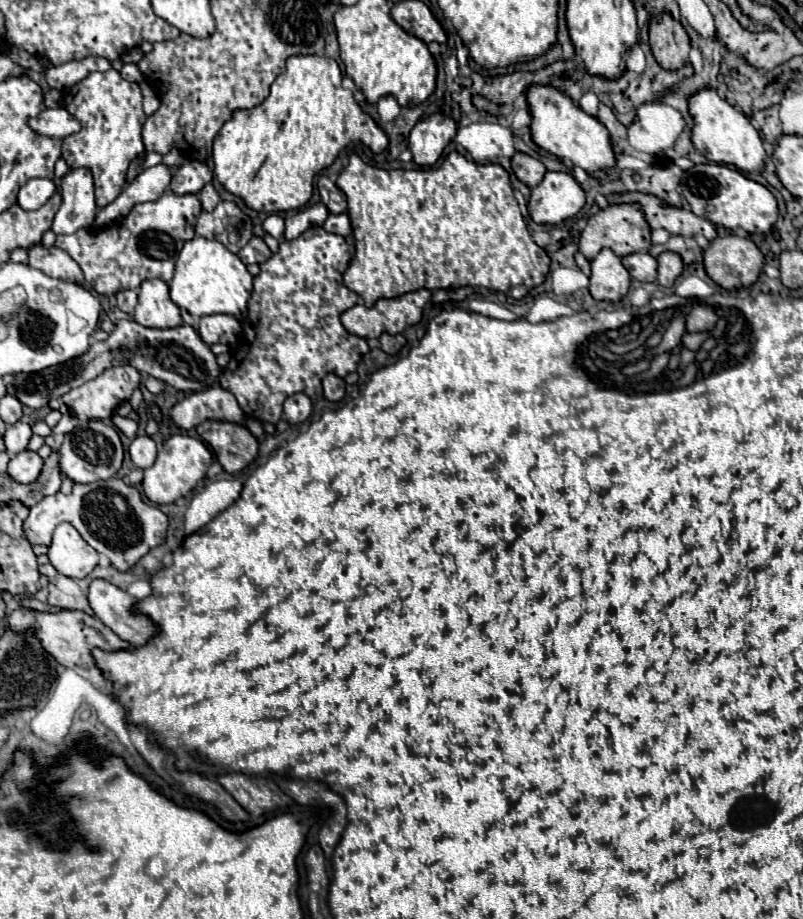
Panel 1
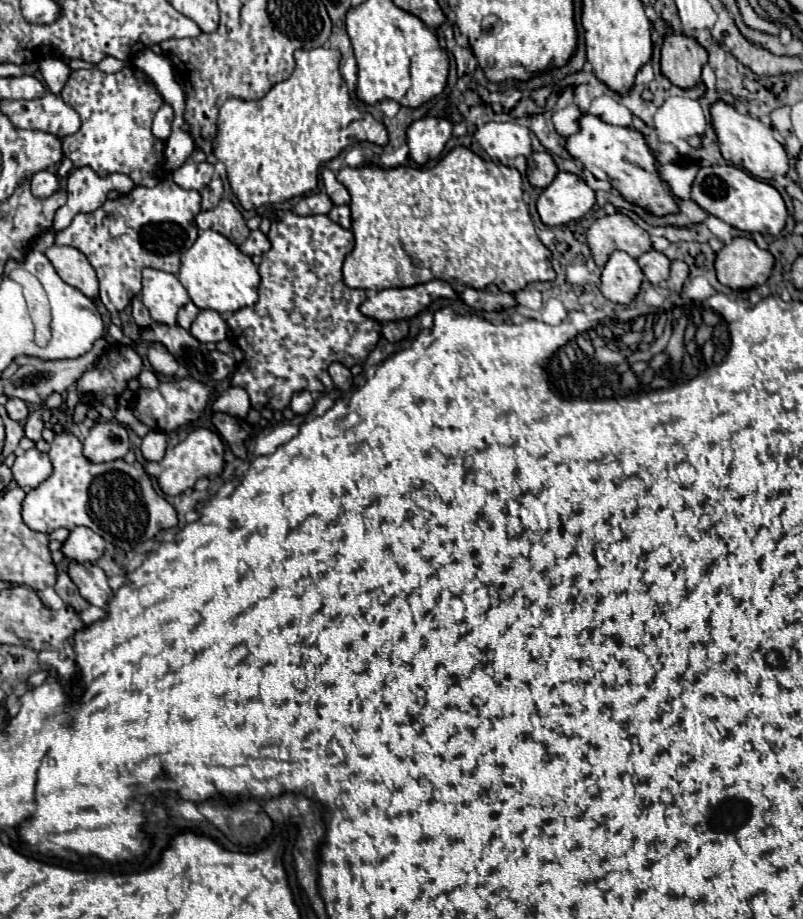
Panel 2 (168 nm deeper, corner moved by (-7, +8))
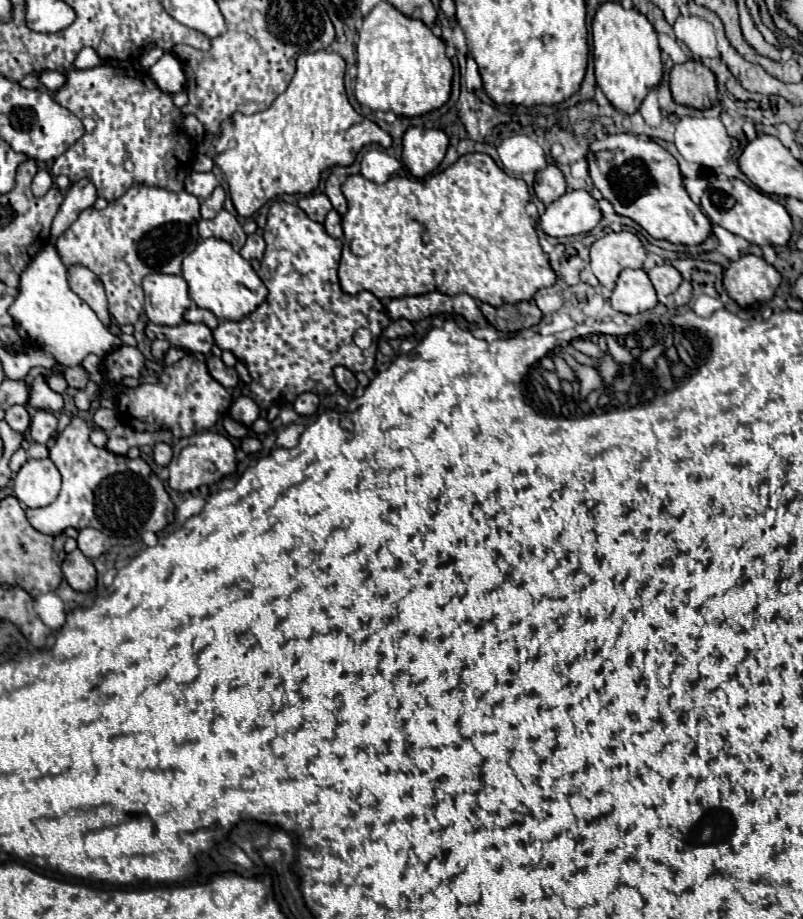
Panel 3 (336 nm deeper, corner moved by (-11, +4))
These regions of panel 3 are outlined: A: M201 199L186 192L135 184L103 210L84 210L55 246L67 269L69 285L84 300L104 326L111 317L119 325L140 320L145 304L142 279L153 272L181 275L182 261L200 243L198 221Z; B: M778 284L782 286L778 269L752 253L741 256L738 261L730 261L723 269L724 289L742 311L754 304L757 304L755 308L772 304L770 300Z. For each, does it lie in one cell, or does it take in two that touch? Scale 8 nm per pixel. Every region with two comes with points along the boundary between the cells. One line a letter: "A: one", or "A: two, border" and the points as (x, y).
A: two, border (67, 269), (80, 264), (87, 267), (100, 280), (111, 316)
B: one

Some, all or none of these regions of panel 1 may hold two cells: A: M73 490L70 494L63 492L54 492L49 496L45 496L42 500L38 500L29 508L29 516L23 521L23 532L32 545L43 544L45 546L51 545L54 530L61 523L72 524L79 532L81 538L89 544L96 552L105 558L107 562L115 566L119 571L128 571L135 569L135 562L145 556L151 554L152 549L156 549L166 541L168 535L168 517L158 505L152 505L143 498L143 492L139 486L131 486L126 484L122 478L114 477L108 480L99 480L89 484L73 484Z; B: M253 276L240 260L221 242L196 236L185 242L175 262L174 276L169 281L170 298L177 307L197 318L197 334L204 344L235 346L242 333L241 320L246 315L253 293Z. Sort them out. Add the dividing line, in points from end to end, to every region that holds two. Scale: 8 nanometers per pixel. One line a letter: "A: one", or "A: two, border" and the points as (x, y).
A: one
B: two, border (197, 318), (210, 313), (225, 313), (240, 320)

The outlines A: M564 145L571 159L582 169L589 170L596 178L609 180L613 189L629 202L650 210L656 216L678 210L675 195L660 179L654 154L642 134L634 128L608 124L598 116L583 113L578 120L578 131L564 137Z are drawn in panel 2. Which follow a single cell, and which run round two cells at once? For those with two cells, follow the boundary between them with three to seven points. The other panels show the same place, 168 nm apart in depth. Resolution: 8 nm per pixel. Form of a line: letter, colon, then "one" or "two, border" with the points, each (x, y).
A: one

